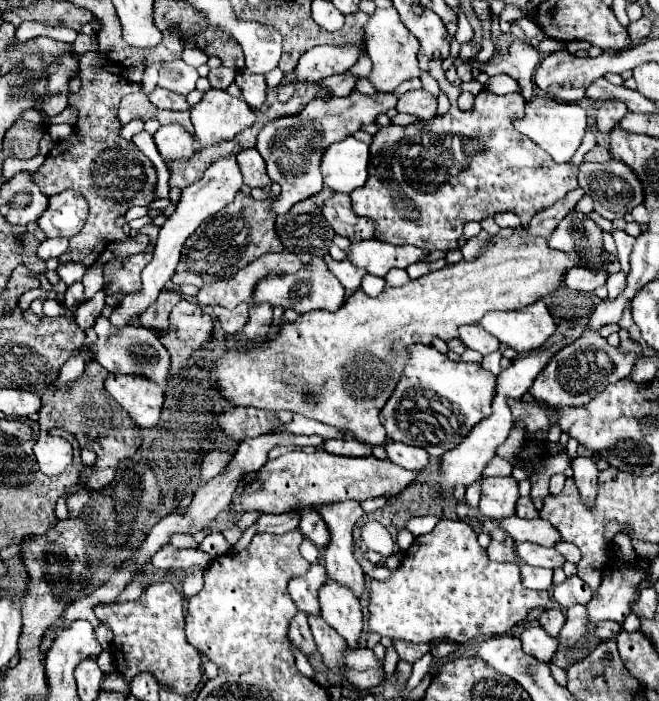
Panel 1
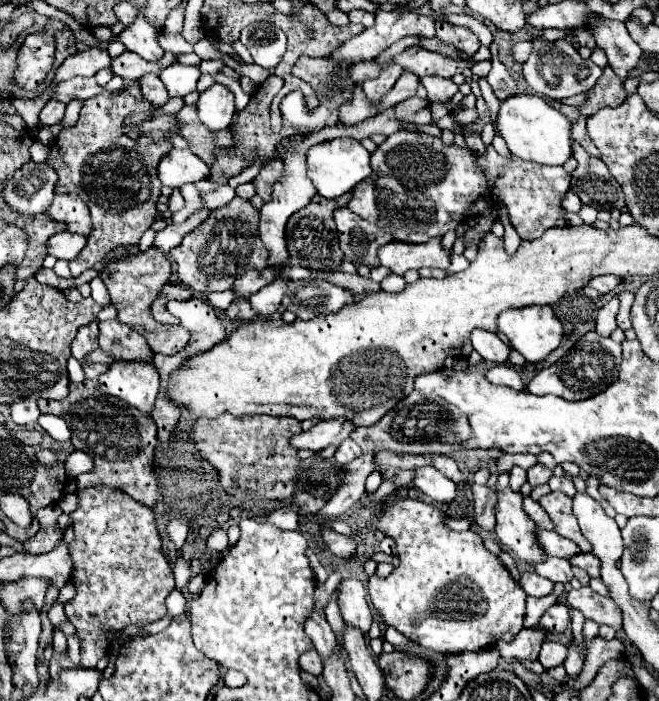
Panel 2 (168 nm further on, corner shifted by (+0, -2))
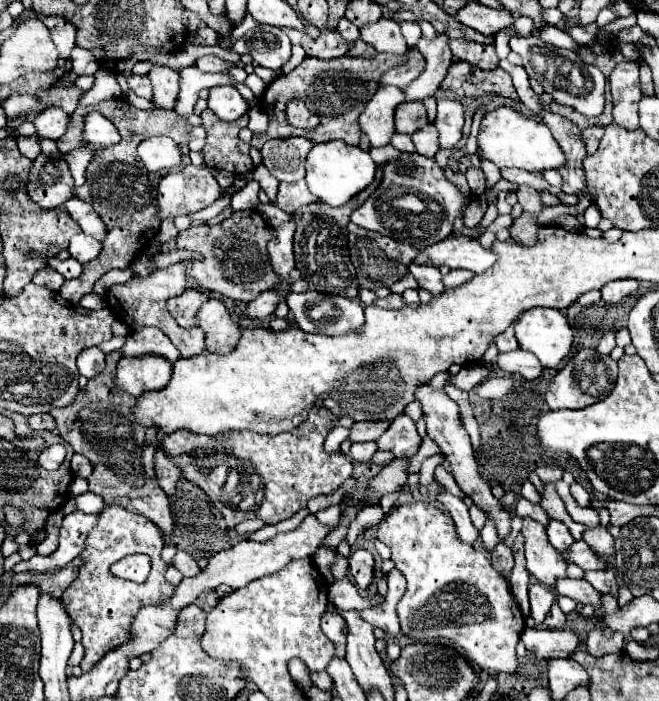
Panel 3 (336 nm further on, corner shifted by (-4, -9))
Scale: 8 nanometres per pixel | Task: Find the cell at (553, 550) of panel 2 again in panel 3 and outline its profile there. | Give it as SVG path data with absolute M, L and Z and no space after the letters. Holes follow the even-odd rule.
M575 541L565 553L563 553L567 563L575 563L579 565L583 571L587 569L605 569L605 563L589 549L589 545L585 545L585 541Z

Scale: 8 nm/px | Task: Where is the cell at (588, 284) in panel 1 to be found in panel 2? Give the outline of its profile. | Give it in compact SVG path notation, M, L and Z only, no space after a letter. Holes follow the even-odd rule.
M597 276L597 278L593 278L593 280L589 282L589 286L595 288L595 290L599 290L601 294L613 292L619 284L621 284L621 278L619 278L619 276Z

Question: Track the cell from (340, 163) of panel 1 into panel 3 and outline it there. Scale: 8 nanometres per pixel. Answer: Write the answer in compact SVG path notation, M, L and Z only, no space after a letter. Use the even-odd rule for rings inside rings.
M327 141L327 143L317 143L309 151L305 169L307 169L305 181L309 191L315 197L319 197L319 201L331 207L339 207L347 203L351 197L355 197L357 193L361 193L375 179L377 165L369 157L369 153L363 151L361 147L347 145L345 141Z

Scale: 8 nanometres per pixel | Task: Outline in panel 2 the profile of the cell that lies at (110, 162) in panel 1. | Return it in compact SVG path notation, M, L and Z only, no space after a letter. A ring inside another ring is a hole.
M111 92L93 96L81 108L79 122L69 130L59 132L55 140L59 148L51 148L49 152L47 164L59 174L55 192L75 192L91 210L93 232L89 234L89 242L81 254L69 262L73 278L93 268L93 264L113 248L137 246L143 232L151 228L157 218L157 200L161 196L157 164L171 150L171 142L131 140L127 136L123 138L121 130L123 118L127 114L143 110L147 110L147 106L135 100L129 92L125 92L121 100Z

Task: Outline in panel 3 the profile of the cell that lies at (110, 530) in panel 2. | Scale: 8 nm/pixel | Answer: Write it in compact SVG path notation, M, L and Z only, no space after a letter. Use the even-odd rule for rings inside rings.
M115 503L105 505L103 511L97 515L97 525L89 531L85 549L79 555L83 561L79 567L79 575L61 597L68 614L71 619L75 619L75 624L82 632L81 643L86 653L80 663L83 673L88 672L97 661L101 661L101 657L105 657L111 649L131 639L131 625L135 621L135 615L143 607L159 605L175 593L175 587L165 579L167 565L161 559L161 549L163 533L147 517L141 517L139 513L133 513ZM135 553L145 553L151 557L151 573L145 583L117 579L109 573L109 567L115 561Z

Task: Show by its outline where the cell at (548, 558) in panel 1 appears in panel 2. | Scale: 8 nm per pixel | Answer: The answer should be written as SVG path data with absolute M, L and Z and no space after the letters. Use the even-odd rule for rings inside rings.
M547 556L545 562L533 566L537 574L549 578L551 582L571 582L573 578L573 572L571 572L571 564L569 560L563 560L563 558L553 558L553 556Z

